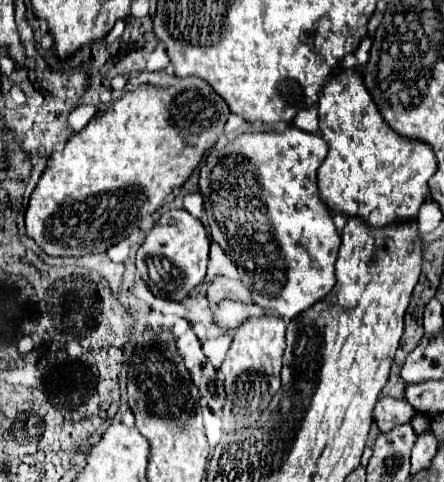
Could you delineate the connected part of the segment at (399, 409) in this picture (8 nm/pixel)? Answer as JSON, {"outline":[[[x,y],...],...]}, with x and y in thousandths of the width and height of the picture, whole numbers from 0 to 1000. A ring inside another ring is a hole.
{"outline":[[[856,826],[842,846],[842,871],[856,888],[856,896],[878,896],[883,888],[914,880],[937,855],[928,842],[919,842],[914,830],[892,830],[892,826]]]}

